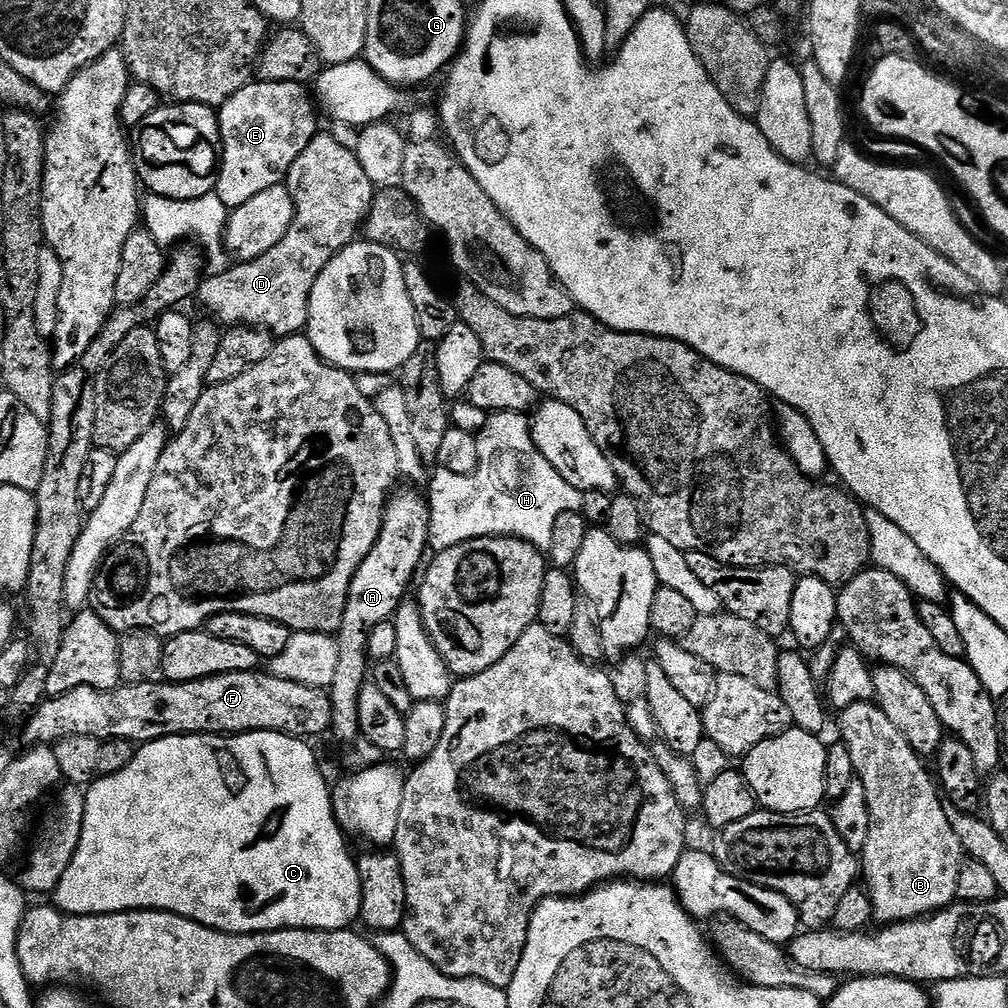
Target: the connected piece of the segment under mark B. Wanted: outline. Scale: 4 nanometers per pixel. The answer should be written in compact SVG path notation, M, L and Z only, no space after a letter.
M875 702L839 709L838 716L839 739L850 750L856 779L862 782L870 806L870 834L862 853L862 880L865 880L867 894L872 899L873 917L887 926L939 912L956 900L958 870L966 859L966 853L958 842L958 834L954 834L954 826L950 826L950 818L944 809L945 801L933 773L924 769L925 761L912 749L910 742L902 738L894 722L886 718Z

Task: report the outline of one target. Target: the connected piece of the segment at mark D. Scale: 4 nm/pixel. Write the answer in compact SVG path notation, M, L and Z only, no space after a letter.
M318 134L310 146L298 154L298 162L294 162L288 171L286 187L292 194L292 201L296 203L296 217L286 232L286 238L282 238L274 250L266 250L266 254L253 260L233 263L233 268L217 276L209 275L200 282L198 301L208 311L205 313L211 314L221 325L264 328L276 338L303 333L308 327L310 294L314 290L314 282L318 282L318 274L326 270L330 261L347 244L353 243L361 235L372 199L378 191L377 185L372 184L366 176L366 170L362 168L355 151L349 145L347 148L338 137L324 134Z

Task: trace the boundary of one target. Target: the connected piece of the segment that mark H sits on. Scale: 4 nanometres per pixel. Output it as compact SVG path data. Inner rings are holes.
M494 412L487 417L488 420L484 424L484 429L478 432L478 466L463 478L444 478L448 480L436 480L429 488L426 488L428 497L428 509L430 510L430 534L428 535L428 546L433 553L442 550L450 550L450 546L458 546L467 540L474 538L482 538L483 536L517 536L520 540L526 540L541 550L547 550L550 546L550 537L554 531L554 521L557 520L558 514L566 514L567 512L578 512L582 506L582 498L584 493L580 489L570 486L570 482L566 482L566 478L562 478L562 474L558 474L558 470L554 470L554 466L550 466L550 462L546 462L546 458L538 450L538 446L532 437L532 425L529 417L523 412Z

